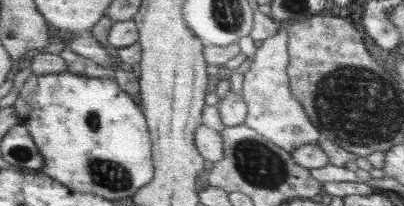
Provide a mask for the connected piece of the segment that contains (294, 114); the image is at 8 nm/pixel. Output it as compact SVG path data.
M281 24L276 35L263 40L262 46L256 49L250 69L243 74L240 93L247 106L244 123L290 153L305 144L316 143L320 138L319 130L310 122L305 108L289 87L288 66L287 29Z

